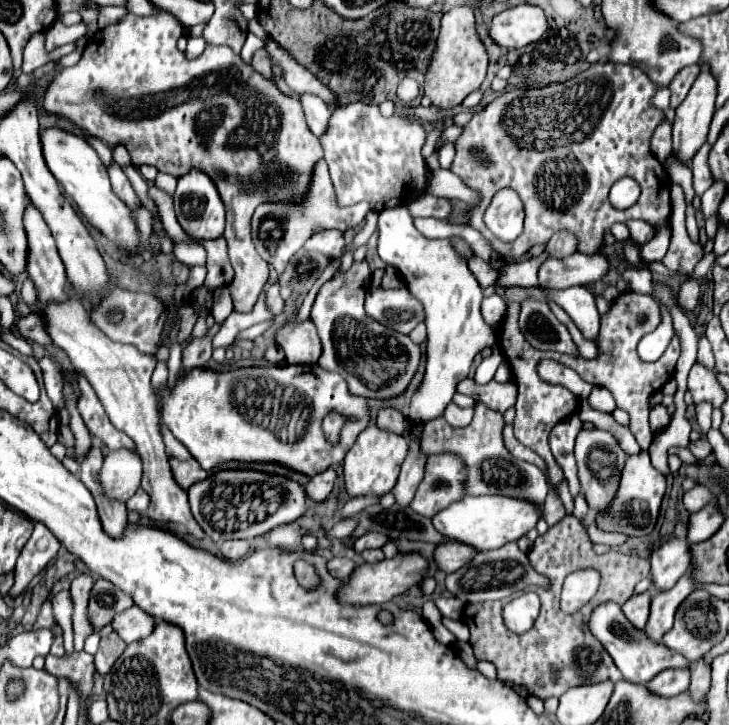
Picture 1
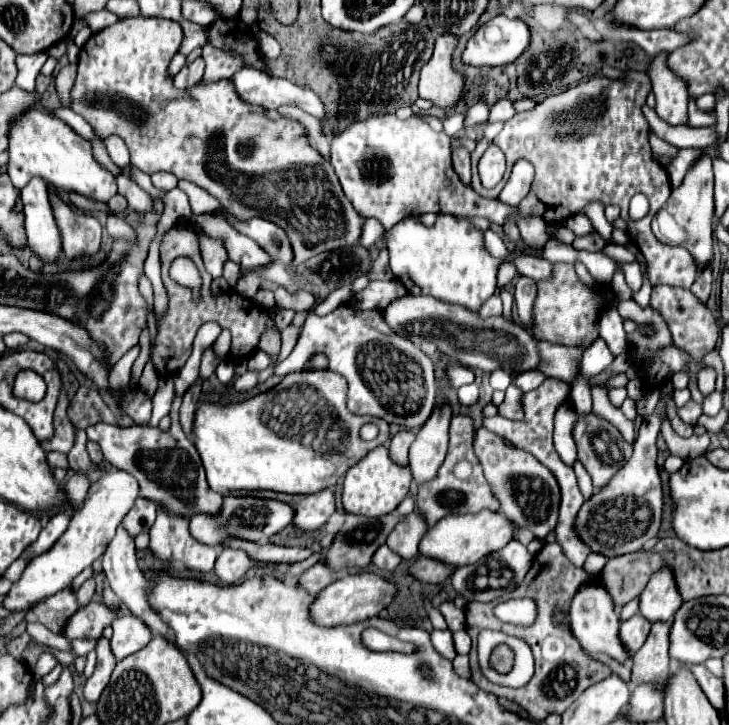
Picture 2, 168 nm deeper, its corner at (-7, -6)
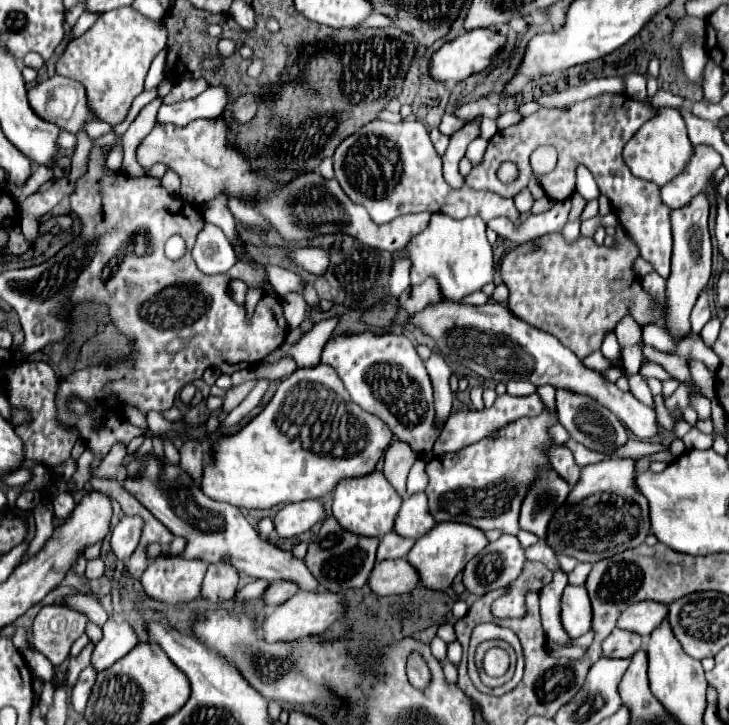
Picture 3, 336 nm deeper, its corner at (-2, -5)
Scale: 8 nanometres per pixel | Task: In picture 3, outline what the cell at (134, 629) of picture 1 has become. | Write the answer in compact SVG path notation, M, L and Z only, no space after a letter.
M108 618L102 630L104 630L104 638L96 644L92 654L92 666L98 672L110 668L116 660L126 656L138 644L138 636L126 620Z

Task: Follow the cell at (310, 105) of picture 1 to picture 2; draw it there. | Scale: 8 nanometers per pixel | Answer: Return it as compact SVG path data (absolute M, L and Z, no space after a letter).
M241 69L231 77L237 95L249 103L259 105L263 109L279 109L279 105L297 105L303 111L315 115L317 119L323 117L323 107L313 91L305 91L287 79L269 77L257 69Z

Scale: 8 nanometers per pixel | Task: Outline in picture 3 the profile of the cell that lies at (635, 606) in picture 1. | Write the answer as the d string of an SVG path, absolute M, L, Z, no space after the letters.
M614 628L610 636L602 642L602 654L610 658L630 658L640 646L642 646L640 634Z

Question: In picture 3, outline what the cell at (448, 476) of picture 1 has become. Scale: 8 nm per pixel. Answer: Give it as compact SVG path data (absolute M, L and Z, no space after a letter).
M546 410L536 418L520 418L500 430L498 440L478 440L464 450L434 456L426 464L430 484L426 488L428 508L436 522L464 522L480 530L502 530L518 534L518 512L522 498L536 476L536 468L550 466L542 450L552 444L548 428L556 416Z

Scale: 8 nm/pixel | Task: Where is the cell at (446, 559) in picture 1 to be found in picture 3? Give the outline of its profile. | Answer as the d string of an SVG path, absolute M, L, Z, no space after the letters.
M406 558L378 562L368 580L372 592L380 596L404 594L420 584L420 574Z

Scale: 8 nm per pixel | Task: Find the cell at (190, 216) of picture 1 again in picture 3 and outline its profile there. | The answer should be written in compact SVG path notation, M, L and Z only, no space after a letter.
M266 264L264 266L268 270L268 278L270 278L270 284L276 288L276 292L280 296L288 294L288 292L298 292L300 290L300 276L286 270L286 268L280 268L280 266L274 266L274 264Z

